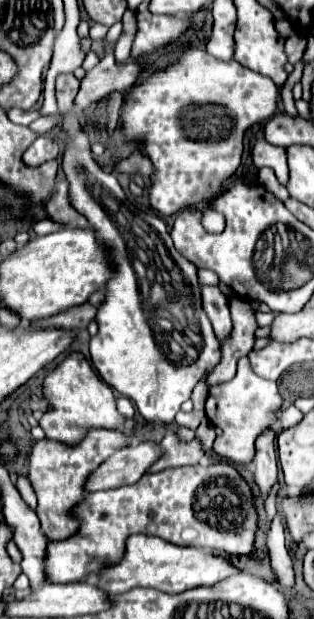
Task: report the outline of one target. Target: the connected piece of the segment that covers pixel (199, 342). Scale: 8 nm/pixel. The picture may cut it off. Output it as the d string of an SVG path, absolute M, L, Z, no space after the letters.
M72 73L57 77L57 101L63 127L69 131L67 149L63 151L63 173L69 183L69 195L75 209L87 217L89 225L97 231L97 237L111 247L111 259L115 259L117 275L107 283L107 299L97 311L99 333L91 339L91 363L101 379L121 395L129 397L139 413L151 423L173 423L181 405L191 399L193 387L203 375L215 369L221 361L221 343L217 341L211 321L201 305L201 283L197 279L197 267L187 261L173 245L165 221L155 213L145 213L127 203L127 197L113 175L107 175L91 157L89 139L79 129L77 113L73 111L73 99L79 91L79 79Z

